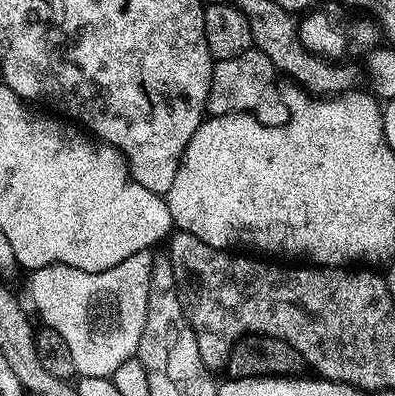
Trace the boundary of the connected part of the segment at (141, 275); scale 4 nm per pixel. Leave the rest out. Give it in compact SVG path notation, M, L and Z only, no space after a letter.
M150 252L129 255L117 267L100 273L81 271L68 265L50 265L34 270L31 277L31 301L46 328L57 331L65 339L73 355L73 367L79 377L110 377L117 367L139 352L140 335L147 314L148 287L151 286L153 257Z

